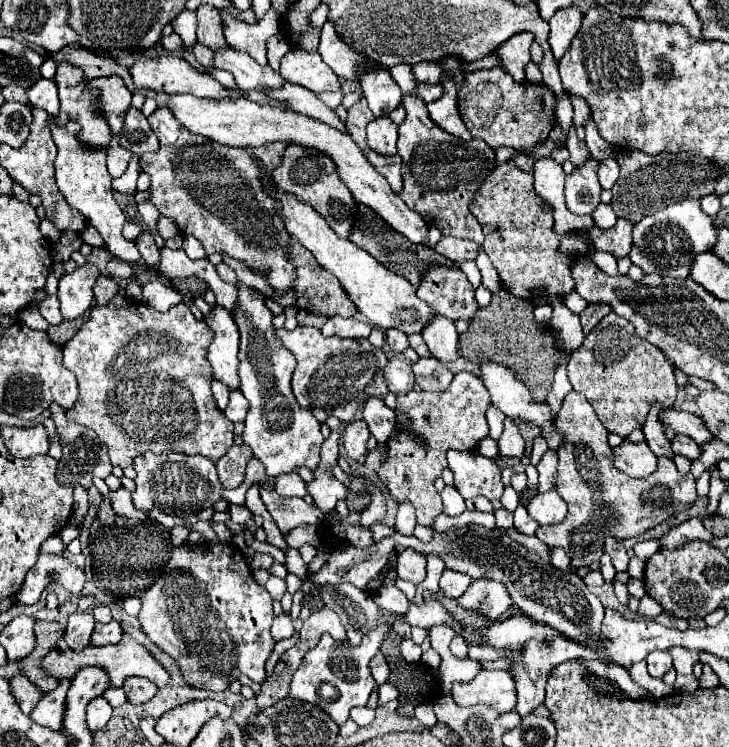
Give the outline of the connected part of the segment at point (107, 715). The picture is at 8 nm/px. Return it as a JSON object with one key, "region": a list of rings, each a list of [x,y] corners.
{"region":[[[99,695],[99,699],[93,699],[89,705],[87,705],[87,725],[91,731],[97,731],[97,729],[103,729],[107,725],[107,721],[111,719],[111,711],[113,707],[109,705],[109,701]]]}

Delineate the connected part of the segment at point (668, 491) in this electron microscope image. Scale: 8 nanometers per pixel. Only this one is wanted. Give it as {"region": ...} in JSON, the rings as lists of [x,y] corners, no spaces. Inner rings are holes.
{"region":[[[575,391],[569,393],[563,399],[555,421],[559,423],[559,431],[567,435],[567,443],[563,443],[557,453],[559,465],[555,489],[567,501],[569,513],[559,525],[539,527],[535,531],[535,537],[539,537],[545,545],[561,547],[571,559],[583,559],[597,551],[605,543],[607,535],[617,539],[643,535],[647,529],[695,503],[695,477],[691,473],[681,475],[675,463],[667,457],[661,457],[657,471],[645,479],[633,479],[615,469],[611,463],[611,447],[607,445],[609,433],[583,395]]]}

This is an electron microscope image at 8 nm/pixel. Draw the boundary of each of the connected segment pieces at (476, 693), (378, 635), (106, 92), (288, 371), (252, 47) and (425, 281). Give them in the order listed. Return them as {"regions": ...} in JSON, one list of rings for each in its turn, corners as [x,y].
{"regions":[[[[479,671],[469,683],[453,683],[451,697],[457,705],[469,707],[485,703],[495,707],[499,713],[509,713],[515,709],[515,681],[509,671]]],[[[389,623],[375,627],[363,637],[363,641],[357,647],[353,647],[349,641],[335,641],[331,635],[323,635],[321,641],[311,651],[305,653],[303,663],[293,675],[289,695],[301,701],[315,703],[317,707],[323,707],[323,711],[327,711],[327,715],[331,715],[331,719],[335,719],[337,725],[343,725],[349,719],[349,711],[353,707],[367,705],[367,699],[375,689],[375,681],[369,671],[369,661],[379,651],[389,629],[391,629]]],[[[119,75],[89,79],[87,85],[99,89],[99,111],[103,111],[113,135],[119,135],[123,129],[123,115],[131,105],[131,91],[125,89]]],[[[239,285],[239,301],[233,311],[233,319],[239,325],[241,349],[239,349],[239,379],[241,393],[249,399],[249,413],[243,429],[243,443],[251,447],[253,457],[265,467],[265,479],[255,481],[261,489],[275,489],[275,479],[283,473],[293,473],[297,467],[319,467],[319,451],[323,435],[319,421],[299,407],[291,391],[291,375],[295,371],[295,357],[287,351],[275,335],[271,325],[273,313],[265,307],[265,297],[259,291]]],[[[271,9],[261,21],[255,25],[249,25],[237,17],[233,17],[229,11],[219,11],[223,21],[223,35],[225,41],[235,47],[237,51],[249,53],[257,63],[267,65],[267,49],[265,41],[279,31],[279,15]]],[[[435,265],[417,285],[419,299],[449,319],[473,319],[479,305],[465,273],[459,267]]]]}

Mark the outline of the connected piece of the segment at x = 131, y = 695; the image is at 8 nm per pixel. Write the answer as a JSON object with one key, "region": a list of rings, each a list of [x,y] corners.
{"region":[[[131,677],[131,679],[127,679],[125,685],[123,685],[123,689],[125,689],[127,699],[131,703],[145,703],[145,701],[149,701],[157,693],[155,683],[147,681],[143,677]]]}

